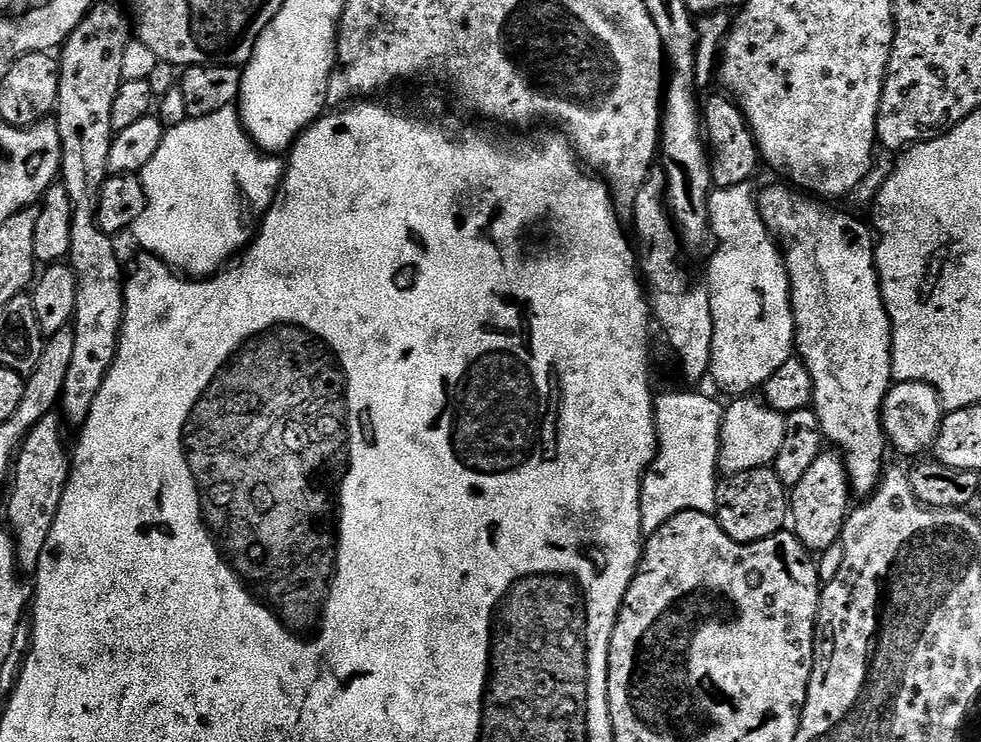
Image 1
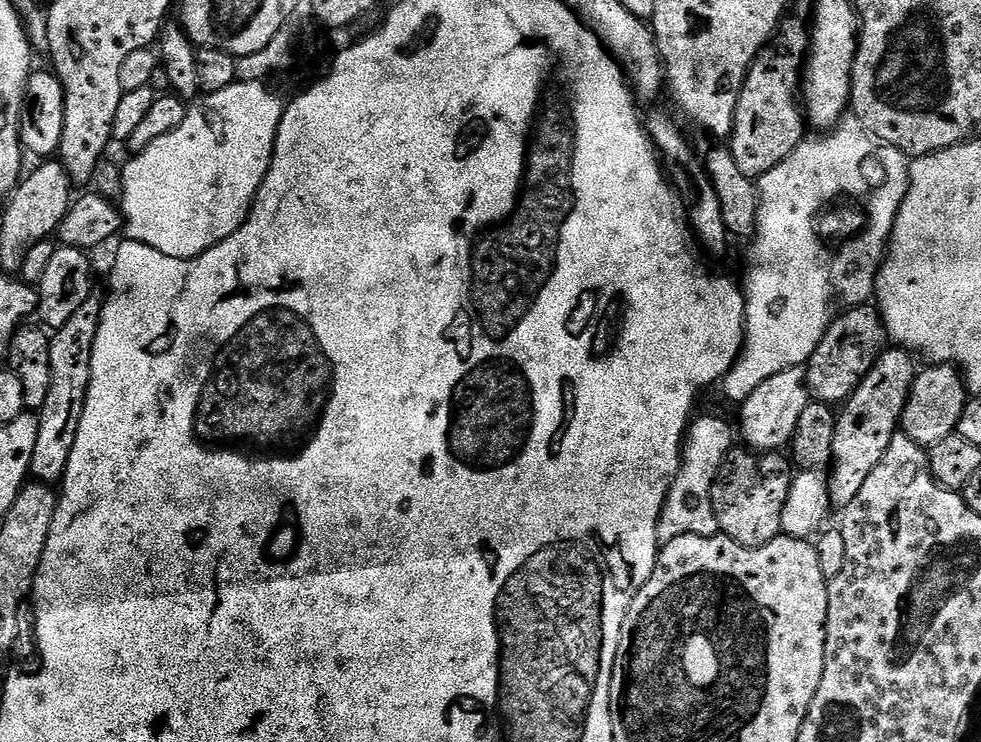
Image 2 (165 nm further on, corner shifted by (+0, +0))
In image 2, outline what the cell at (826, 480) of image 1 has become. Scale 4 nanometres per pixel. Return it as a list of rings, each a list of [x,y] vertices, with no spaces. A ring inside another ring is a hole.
[[[899,346],[885,347],[854,394],[839,409],[834,430],[834,454],[828,478],[828,498],[837,509],[843,510],[854,502],[858,490],[870,478],[870,470],[882,462],[882,454],[898,434],[900,419],[916,381],[918,360],[913,353]]]

